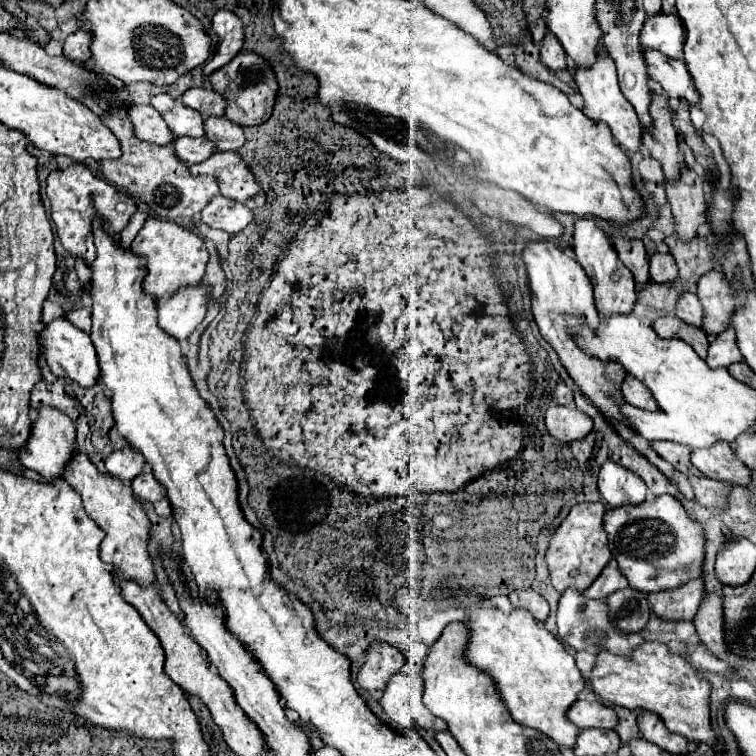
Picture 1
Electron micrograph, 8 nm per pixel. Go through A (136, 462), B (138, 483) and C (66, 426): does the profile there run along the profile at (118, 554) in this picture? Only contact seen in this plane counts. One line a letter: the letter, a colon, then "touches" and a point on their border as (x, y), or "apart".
A: touches (118, 478)
B: touches (134, 495)
C: touches (68, 463)

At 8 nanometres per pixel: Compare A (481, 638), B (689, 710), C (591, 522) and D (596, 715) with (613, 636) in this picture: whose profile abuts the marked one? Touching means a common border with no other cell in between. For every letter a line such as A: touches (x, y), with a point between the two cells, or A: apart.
A: touches (563, 643)
B: touches (621, 655)
C: touches (573, 588)
D: apart

